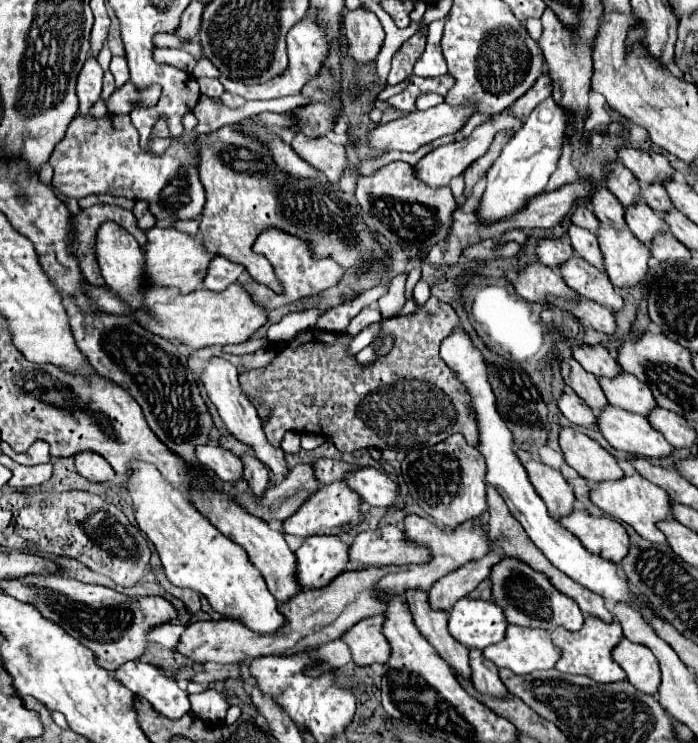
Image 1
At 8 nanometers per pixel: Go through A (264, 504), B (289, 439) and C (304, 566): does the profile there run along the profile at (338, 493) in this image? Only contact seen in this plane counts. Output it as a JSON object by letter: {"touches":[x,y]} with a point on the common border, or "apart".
{"A":{"touches":[302,504]},"B":"apart","C":{"touches":[321,534]}}

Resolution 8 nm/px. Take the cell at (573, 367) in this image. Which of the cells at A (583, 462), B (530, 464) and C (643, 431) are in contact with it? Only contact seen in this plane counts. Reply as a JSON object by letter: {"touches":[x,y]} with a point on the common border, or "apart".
{"A":"apart","B":"apart","C":{"touches":[602,407]}}

